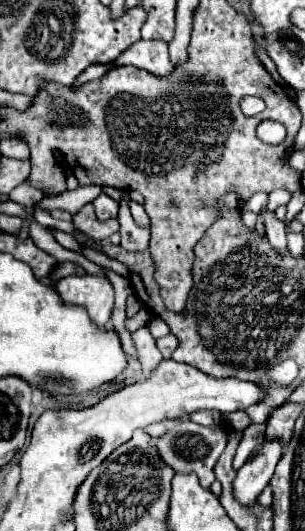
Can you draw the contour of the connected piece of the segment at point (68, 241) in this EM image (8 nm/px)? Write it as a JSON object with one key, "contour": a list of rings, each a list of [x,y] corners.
{"contour":[[[52,229],[52,235],[54,235],[54,239],[56,239],[62,247],[68,247],[68,249],[74,249],[74,251],[82,251],[82,247],[78,245],[78,241],[76,241],[72,235],[66,235],[66,233],[56,231],[56,229]]]}

